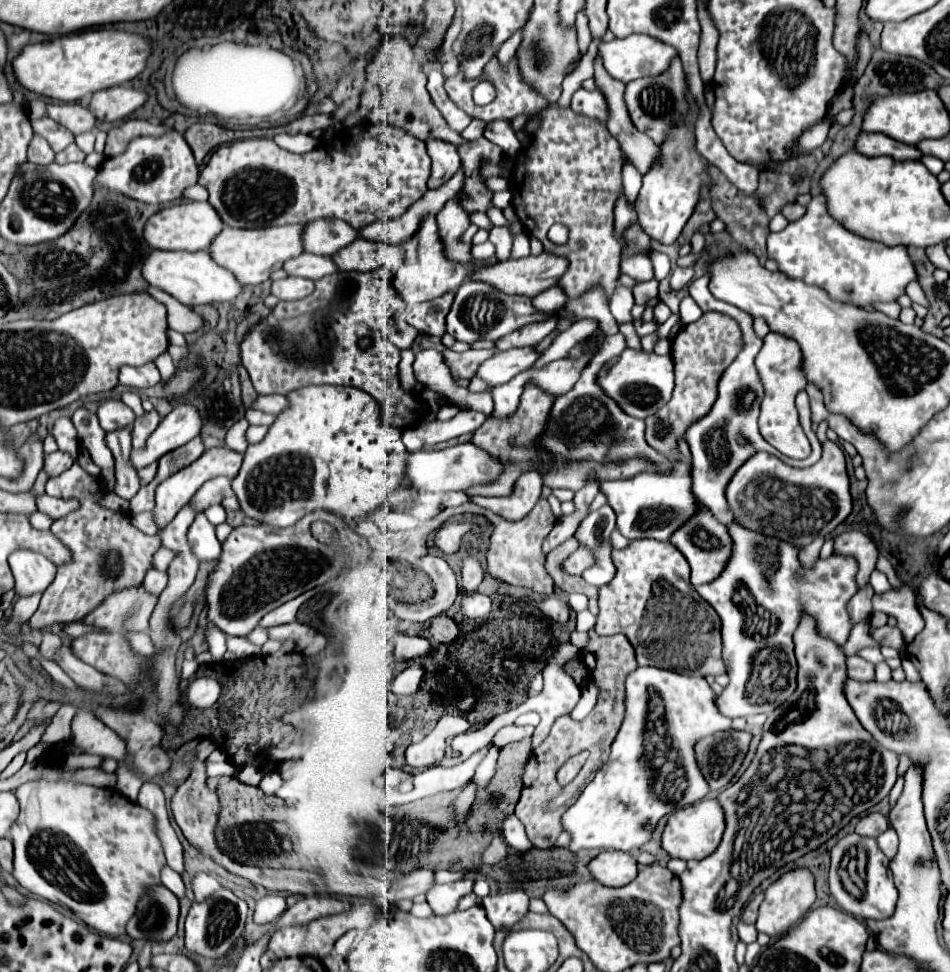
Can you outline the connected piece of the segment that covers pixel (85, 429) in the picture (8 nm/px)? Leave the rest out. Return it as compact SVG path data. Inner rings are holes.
M82 407L72 415L72 423L78 431L80 445L90 451L92 461L96 465L104 467L102 475L100 475L100 479L104 483L104 489L112 491L112 487L114 487L114 459L112 459L110 449L104 443L104 431L98 423L98 417Z

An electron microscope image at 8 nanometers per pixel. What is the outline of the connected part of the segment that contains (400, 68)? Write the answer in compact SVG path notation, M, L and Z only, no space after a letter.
M396 35L396 37L382 41L376 57L366 67L366 77L378 77L376 81L382 85L382 93L388 103L388 117L386 117L388 123L408 131L410 135L414 135L422 141L430 139L430 137L446 139L456 145L460 145L464 141L454 129L448 127L446 119L434 107L434 103L426 91L424 67L412 53L412 47L404 41L404 35Z

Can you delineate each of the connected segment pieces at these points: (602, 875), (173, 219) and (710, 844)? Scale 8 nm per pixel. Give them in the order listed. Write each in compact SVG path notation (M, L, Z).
M602 851L588 863L590 875L606 887L622 887L636 877L638 867L636 859L630 853L622 851Z
M188 201L188 203L180 203L180 205L172 205L166 207L158 213L154 213L144 227L144 239L146 243L150 243L150 247L154 249L168 249L168 251L200 251L200 249L208 249L212 239L218 235L218 231L222 231L224 223L218 217L218 213L214 211L214 207L204 201Z
M714 799L698 801L690 807L682 807L668 817L668 823L662 833L662 849L676 859L704 859L708 857L720 843L724 833L724 811Z

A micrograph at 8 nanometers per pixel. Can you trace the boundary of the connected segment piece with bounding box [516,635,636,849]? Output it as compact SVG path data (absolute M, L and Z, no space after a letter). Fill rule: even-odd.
M588 635L588 643L580 651L580 655L582 655L582 661L586 663L590 679L598 687L598 703L594 705L594 711L588 717L584 717L580 723L572 721L568 715L556 719L548 739L534 751L532 765L526 767L522 795L516 805L516 815L522 821L528 839L540 849L546 849L556 841L556 837L562 833L560 817L572 803L575 803L598 769L609 758L612 741L624 719L624 681L626 681L626 675L630 673L630 661L636 661L634 649L624 635L618 635L618 637ZM584 749L588 749L591 753L580 774L567 786L558 784L556 773L562 767L562 763Z

